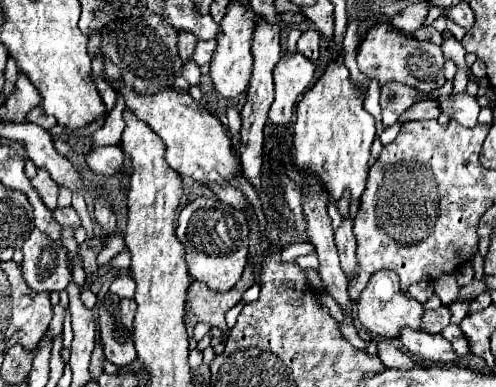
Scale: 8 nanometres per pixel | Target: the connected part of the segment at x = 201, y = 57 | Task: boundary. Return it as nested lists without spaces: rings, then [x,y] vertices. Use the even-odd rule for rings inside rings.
[[[209,40],[209,42],[197,42],[197,48],[195,48],[195,62],[199,66],[203,64],[209,64],[209,60],[213,58],[213,52],[217,48],[217,42],[215,40]]]

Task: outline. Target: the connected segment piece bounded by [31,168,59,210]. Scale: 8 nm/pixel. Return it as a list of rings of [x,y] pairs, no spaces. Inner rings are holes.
[[[41,168],[31,182],[33,182],[37,194],[41,196],[41,200],[45,202],[45,206],[49,210],[55,210],[57,208],[57,196],[59,196],[59,184],[49,176],[49,172],[45,172]]]

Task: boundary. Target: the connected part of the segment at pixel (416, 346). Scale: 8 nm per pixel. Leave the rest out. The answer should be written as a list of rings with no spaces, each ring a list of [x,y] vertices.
[[[403,328],[399,340],[409,352],[429,362],[445,364],[445,362],[457,362],[459,358],[457,354],[453,354],[451,344],[441,334],[427,334],[421,330]]]

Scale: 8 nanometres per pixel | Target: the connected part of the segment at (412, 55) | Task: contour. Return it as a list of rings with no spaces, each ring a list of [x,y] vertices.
[[[379,22],[367,30],[363,36],[359,48],[357,48],[357,64],[363,74],[369,78],[375,78],[379,86],[385,86],[387,82],[401,82],[421,92],[431,92],[445,84],[443,76],[443,52],[441,46],[429,42],[429,40],[417,40],[411,36],[405,36],[399,28],[395,28],[391,22]]]

